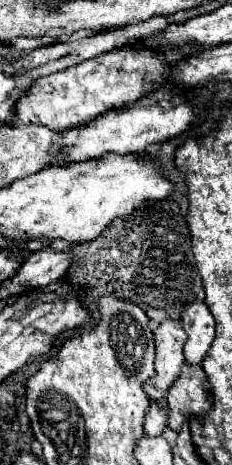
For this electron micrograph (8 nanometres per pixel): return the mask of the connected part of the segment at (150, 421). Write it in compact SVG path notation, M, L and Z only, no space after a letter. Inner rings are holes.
M153 402L151 410L145 418L145 434L163 436L165 428L167 428L167 416L169 416L169 410L159 410L159 404Z

